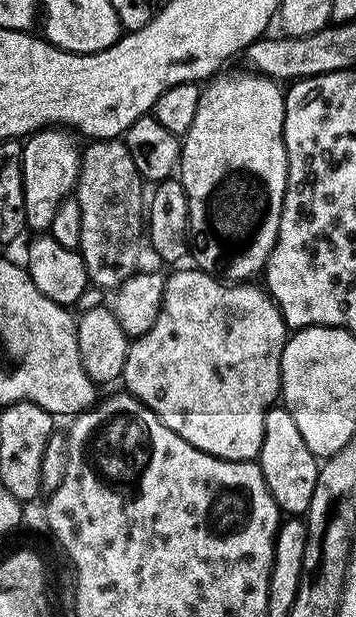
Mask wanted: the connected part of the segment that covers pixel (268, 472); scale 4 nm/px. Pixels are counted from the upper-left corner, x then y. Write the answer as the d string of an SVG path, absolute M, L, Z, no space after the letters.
M284 406L270 408L265 416L259 463L263 478L275 498L277 507L290 517L304 517L311 506L311 494L315 491L319 460L311 454L311 450L307 450L307 442L303 442L303 434L299 434L295 418L291 418L291 414Z

